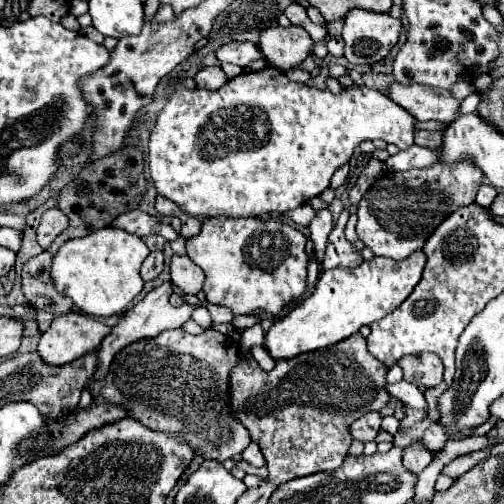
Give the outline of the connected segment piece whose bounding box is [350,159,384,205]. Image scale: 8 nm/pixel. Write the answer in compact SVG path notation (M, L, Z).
M370 159L368 165L364 167L362 175L358 177L356 185L350 189L350 201L352 201L352 205L356 205L362 199L362 195L368 191L368 187L374 181L378 181L382 175L384 175L384 163L378 161L378 159Z

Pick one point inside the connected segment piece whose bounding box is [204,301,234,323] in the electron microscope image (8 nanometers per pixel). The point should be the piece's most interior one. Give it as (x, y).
(219, 314)

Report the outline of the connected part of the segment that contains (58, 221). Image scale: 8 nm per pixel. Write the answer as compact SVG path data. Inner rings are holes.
M56 207L54 209L48 209L42 219L40 219L40 225L38 225L38 243L42 249L48 249L50 243L68 227L68 219L64 217L62 211L58 211Z

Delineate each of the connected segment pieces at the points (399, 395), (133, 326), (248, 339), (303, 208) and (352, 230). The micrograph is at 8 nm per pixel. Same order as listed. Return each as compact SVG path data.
M402 380L395 384L387 384L387 391L393 397L403 401L409 407L426 411L428 405L423 393L417 388L414 383Z
M166 281L166 283L158 285L156 289L152 289L140 303L136 303L134 307L130 307L130 309L122 315L122 319L112 327L110 335L104 337L104 341L102 341L100 349L98 349L98 357L100 357L100 359L98 359L98 371L94 373L96 379L102 379L102 377L108 373L108 367L110 367L114 355L116 355L122 347L126 347L128 343L136 341L136 339L160 335L160 333L166 331L166 329L178 329L184 321L190 319L190 315L192 315L192 311L196 309L196 305L188 305L188 303L186 303L186 305L174 309L174 307L170 305L170 301L168 301L172 293L174 293L172 281Z
M254 325L254 327L250 327L250 329L246 329L246 331L242 333L242 343L240 343L240 347L242 347L244 351L248 351L250 345L260 345L262 339L264 339L264 329L262 329L262 325Z
M306 203L306 205L300 205L300 207L296 207L294 211L290 211L288 213L290 215L290 219L296 223L296 225L302 225L302 227L308 227L310 225L310 221L314 219L314 215L316 215L316 211Z
M354 213L350 215L350 219L348 219L348 223L346 223L346 237L348 237L348 241L354 243L356 249L362 249L362 243L360 243L360 239L358 239L358 235L356 235L356 215L354 215Z

